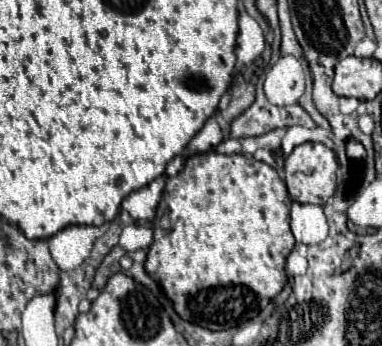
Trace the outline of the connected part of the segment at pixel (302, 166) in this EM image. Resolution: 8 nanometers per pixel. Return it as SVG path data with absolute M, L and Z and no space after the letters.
M306 142L300 144L292 150L290 156L284 160L284 170L286 170L286 186L290 192L290 198L300 204L326 204L326 200L334 194L336 190L336 156L334 152L320 144L320 142Z

